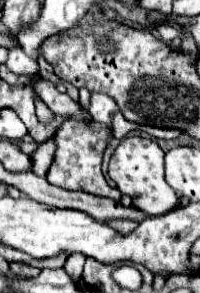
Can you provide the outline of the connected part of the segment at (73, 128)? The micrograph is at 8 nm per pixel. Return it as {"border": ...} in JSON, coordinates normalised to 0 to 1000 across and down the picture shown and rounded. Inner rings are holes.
{"border":[[[325,410],[275,457],[275,485],[285,485],[275,553],[255,560],[255,573],[235,587],[235,614],[325,648],[415,648],[415,655],[445,655],[475,669],[535,669],[535,676],[595,683],[605,655],[585,642],[555,642],[525,621],[515,587],[505,587],[505,546],[515,546],[535,464],[545,464],[545,437],[475,410],[465,410],[455,437],[425,430],[425,416]]]}

